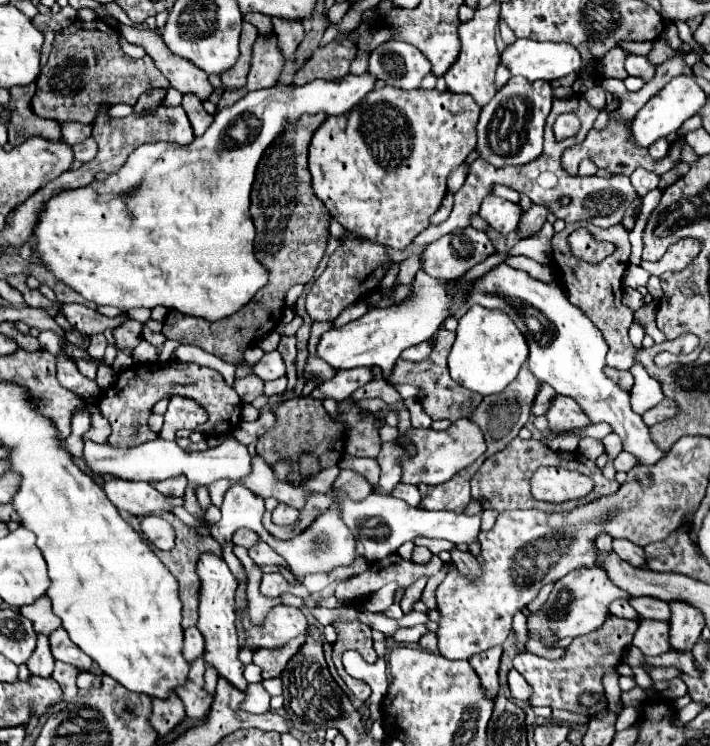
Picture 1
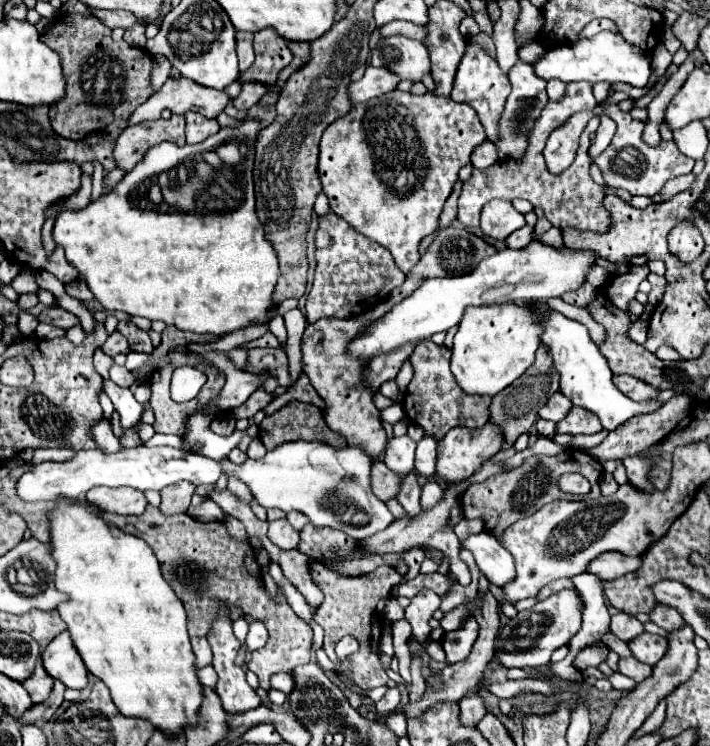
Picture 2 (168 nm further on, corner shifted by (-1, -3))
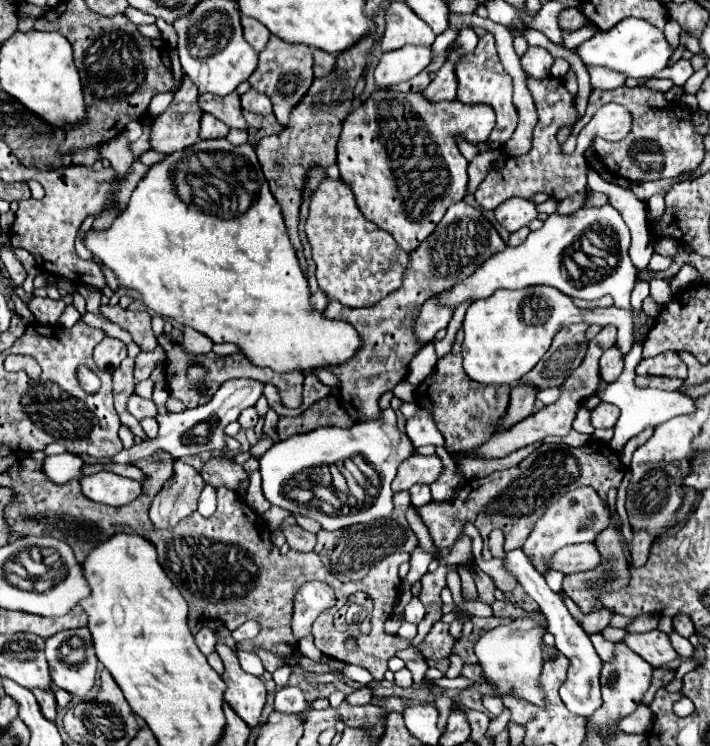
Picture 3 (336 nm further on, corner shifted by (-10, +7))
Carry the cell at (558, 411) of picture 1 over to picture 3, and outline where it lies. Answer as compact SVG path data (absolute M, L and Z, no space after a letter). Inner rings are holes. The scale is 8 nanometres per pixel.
M600 402L594 410L590 410L590 416L592 416L590 420L592 420L594 428L612 428L618 420L618 414L620 414L620 410L614 404Z

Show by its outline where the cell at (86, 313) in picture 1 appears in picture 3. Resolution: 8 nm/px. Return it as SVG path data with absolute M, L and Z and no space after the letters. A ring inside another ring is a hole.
M32 298L32 302L28 306L30 306L30 312L34 314L36 322L52 326L62 316L66 302L64 300L52 300L52 298Z

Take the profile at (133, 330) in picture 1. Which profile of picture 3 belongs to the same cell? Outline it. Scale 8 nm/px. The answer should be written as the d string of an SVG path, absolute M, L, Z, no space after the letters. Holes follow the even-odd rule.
M106 336L96 348L94 348L94 362L100 370L114 372L120 362L126 358L126 344L118 338Z

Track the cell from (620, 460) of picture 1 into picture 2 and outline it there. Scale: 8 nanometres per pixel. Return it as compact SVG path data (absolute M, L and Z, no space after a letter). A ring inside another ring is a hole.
M629 456L629 458L623 458L623 464L627 468L627 478L629 482L635 486L635 488L641 488L643 492L651 492L655 490L651 478L649 478L649 472L651 472L651 458L639 458L639 456Z

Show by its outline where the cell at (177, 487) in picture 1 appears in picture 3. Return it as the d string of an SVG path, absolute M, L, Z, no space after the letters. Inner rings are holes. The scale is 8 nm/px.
M174 460L174 474L164 484L150 506L150 520L156 528L174 528L196 510L198 496L206 482L198 470L182 460Z

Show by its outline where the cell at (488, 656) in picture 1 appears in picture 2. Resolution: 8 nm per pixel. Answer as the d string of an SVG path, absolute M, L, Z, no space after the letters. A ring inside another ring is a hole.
M473 694L471 698L463 698L459 702L459 722L463 726L475 726L485 716L485 704L479 694Z

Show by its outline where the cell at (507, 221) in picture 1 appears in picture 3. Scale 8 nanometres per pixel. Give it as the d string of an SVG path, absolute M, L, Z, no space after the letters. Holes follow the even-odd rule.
M508 198L508 200L504 200L504 204L500 204L494 210L494 214L496 214L496 220L508 232L516 232L522 226L528 226L538 216L534 202L530 202L526 198Z

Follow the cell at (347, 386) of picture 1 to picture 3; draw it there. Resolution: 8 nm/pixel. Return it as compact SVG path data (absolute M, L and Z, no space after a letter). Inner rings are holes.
M430 298L430 300L420 308L418 318L416 318L416 322L414 322L414 336L416 336L416 340L418 340L420 344L426 344L426 342L434 340L434 336L436 336L436 340L444 338L444 336L446 336L446 330L442 330L442 328L446 328L446 324L450 322L452 312L454 312L454 310L450 310L450 308L440 308L440 306L436 304L436 300Z

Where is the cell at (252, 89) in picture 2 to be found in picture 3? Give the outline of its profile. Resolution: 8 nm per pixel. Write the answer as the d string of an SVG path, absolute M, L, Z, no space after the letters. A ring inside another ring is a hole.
M250 88L246 94L242 94L242 108L258 112L258 114L268 114L272 110L272 104L270 104L268 96L264 96L262 92L256 92L254 88Z

